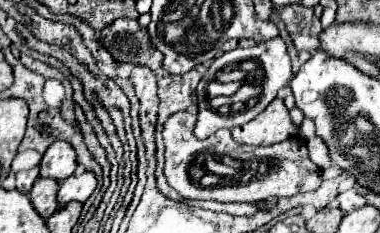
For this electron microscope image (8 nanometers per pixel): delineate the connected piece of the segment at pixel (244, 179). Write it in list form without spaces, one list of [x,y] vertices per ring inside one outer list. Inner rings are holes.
[[[176,112],[164,124],[164,176],[166,182],[186,200],[216,200],[216,202],[260,202],[266,198],[284,198],[312,192],[322,184],[320,170],[310,162],[308,148],[302,138],[288,138],[272,146],[242,146],[232,140],[230,130],[218,130],[212,138],[198,140],[194,136],[196,116],[190,112]]]

